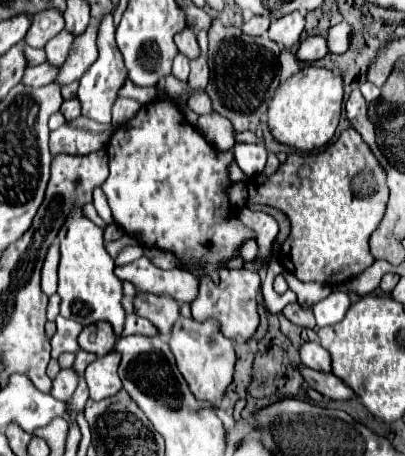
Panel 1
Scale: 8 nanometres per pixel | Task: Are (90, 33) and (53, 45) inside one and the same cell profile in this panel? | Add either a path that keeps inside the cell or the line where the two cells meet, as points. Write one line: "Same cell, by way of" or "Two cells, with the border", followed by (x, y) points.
Two cells, with the border (60, 66), (62, 66), (67, 61), (68, 55), (71, 53), (71, 48), (75, 36)

